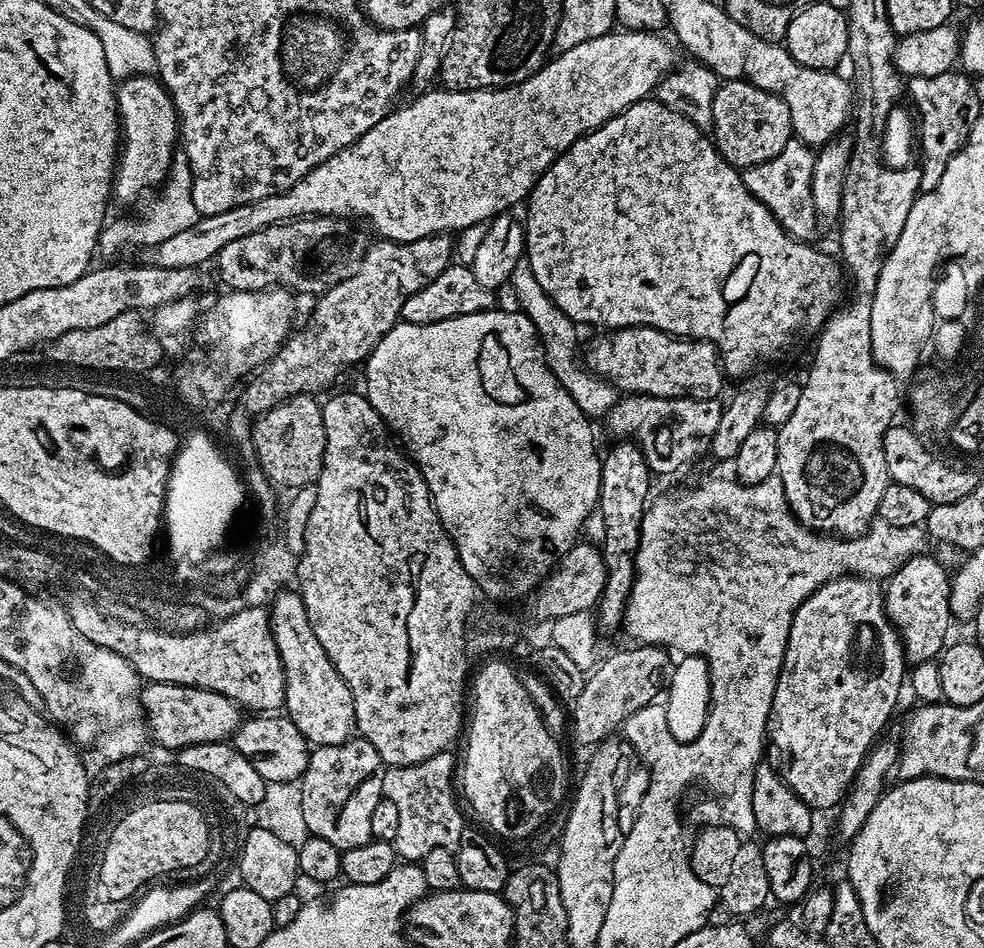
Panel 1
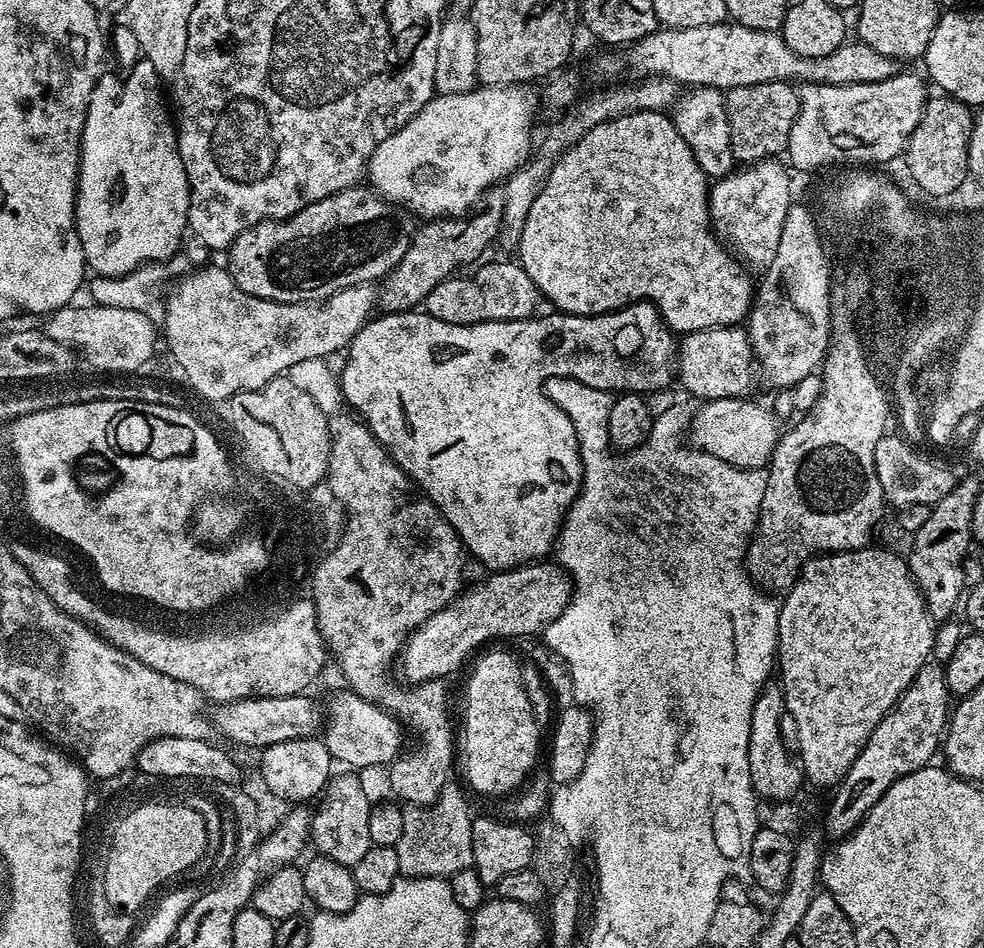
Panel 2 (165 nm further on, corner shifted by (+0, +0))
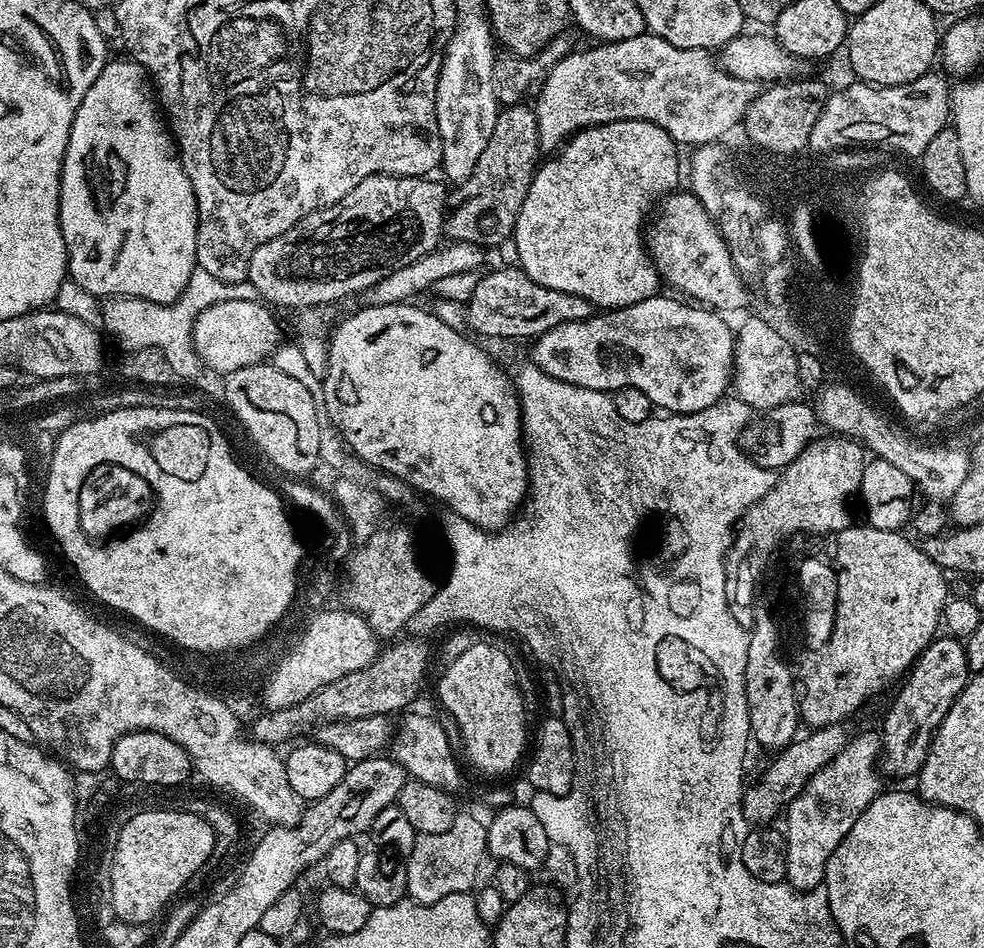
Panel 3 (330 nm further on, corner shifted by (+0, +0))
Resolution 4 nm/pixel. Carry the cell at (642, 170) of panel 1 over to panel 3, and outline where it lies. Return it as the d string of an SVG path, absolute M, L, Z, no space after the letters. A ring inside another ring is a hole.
M645 120L595 124L576 133L532 176L514 233L519 267L534 282L550 290L578 294L578 298L586 298L600 310L634 306L657 295L662 279L644 246L642 229L646 224L644 215L651 213L657 201L679 185L679 180L681 183L682 160L680 164L676 151L678 145L672 136Z

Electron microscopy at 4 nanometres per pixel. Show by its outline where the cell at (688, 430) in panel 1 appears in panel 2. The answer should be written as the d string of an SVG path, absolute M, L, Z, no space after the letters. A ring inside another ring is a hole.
M722 398L710 400L699 405L700 413L693 415L692 423L686 429L691 447L709 452L714 458L733 464L745 470L764 470L771 465L776 442L780 439L781 429L776 429L776 420L752 398Z

